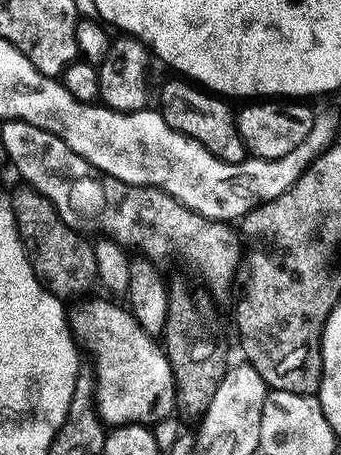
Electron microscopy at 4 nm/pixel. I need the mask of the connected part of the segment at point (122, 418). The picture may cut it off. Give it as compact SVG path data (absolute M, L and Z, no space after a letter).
M92 298L71 305L68 324L76 343L93 355L90 371L96 377L96 412L101 420L108 426L151 426L173 415L176 412L174 374L161 343L138 326L127 307L119 308L108 300L88 299Z

